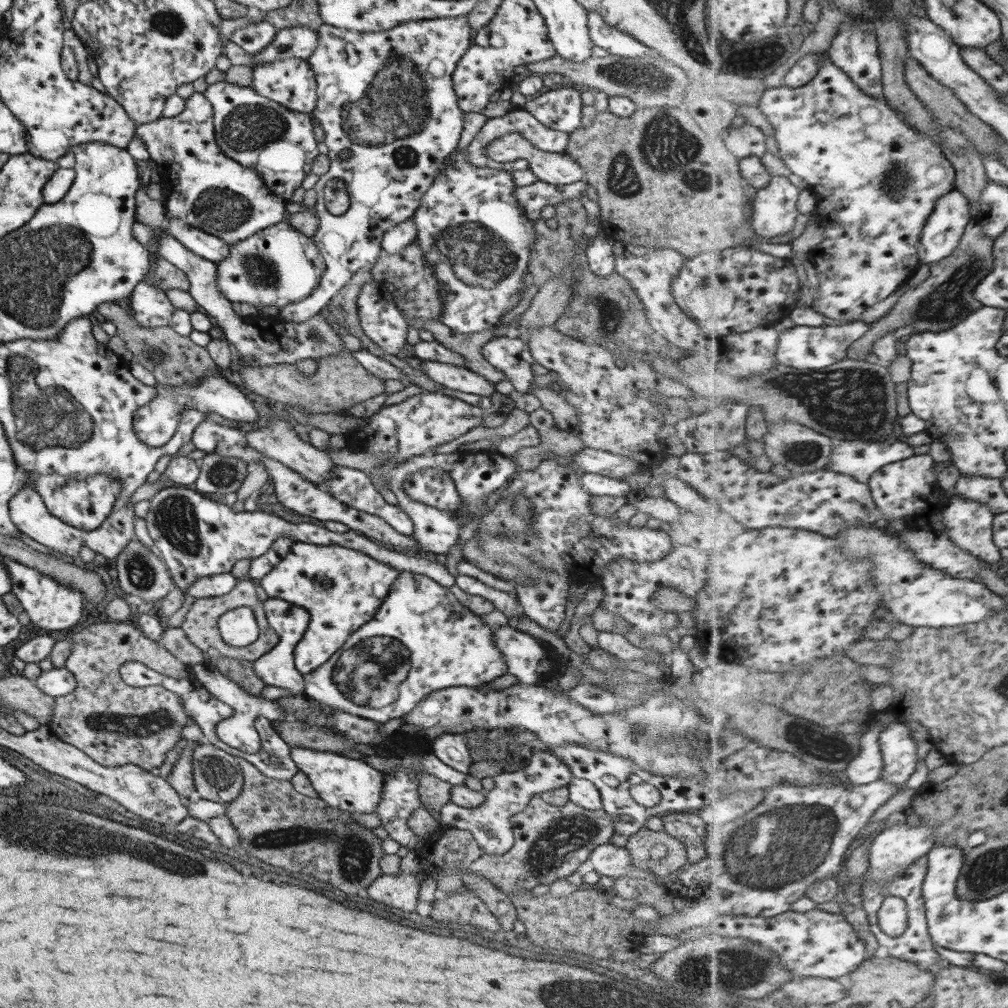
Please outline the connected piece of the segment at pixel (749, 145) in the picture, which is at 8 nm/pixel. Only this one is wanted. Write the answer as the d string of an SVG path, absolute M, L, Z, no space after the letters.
M750 124L727 130L728 148L741 159L768 154L768 136L762 128Z

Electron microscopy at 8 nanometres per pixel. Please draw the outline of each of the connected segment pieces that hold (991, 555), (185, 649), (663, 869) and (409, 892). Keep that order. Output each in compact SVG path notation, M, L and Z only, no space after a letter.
M959 494L952 496L951 503L945 508L943 512L944 525L948 535L952 537L952 541L962 549L998 566L1002 561L1002 550L998 548L995 542L994 522L995 516L992 509L981 502L975 500L968 500Z
M168 627L165 629L160 644L179 662L190 667L205 663L204 652L190 642L186 633L181 629Z
M646 827L628 837L625 849L633 866L656 878L666 878L688 862L685 846L663 831Z
M382 874L366 890L368 898L410 913L416 911L419 888L415 875Z

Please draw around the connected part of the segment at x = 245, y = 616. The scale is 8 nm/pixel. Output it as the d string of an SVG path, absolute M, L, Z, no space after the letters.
M240 607L223 614L218 621L221 637L226 644L244 647L259 637L259 626L251 608Z

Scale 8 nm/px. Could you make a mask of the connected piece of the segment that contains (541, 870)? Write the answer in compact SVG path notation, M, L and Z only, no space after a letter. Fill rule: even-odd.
M538 794L531 796L526 809L511 818L511 827L515 838L514 844L508 852L500 855L488 854L482 850L470 831L444 827L430 839L427 839L417 851L421 860L420 869L427 878L436 881L443 876L460 876L459 870L474 872L511 896L518 890L531 890L537 885L551 885L559 878L571 875L578 870L578 866L582 862L589 858L590 853L597 846L608 843L616 833L613 820L604 809L586 810L572 802L568 802L562 807L551 806L544 803Z

